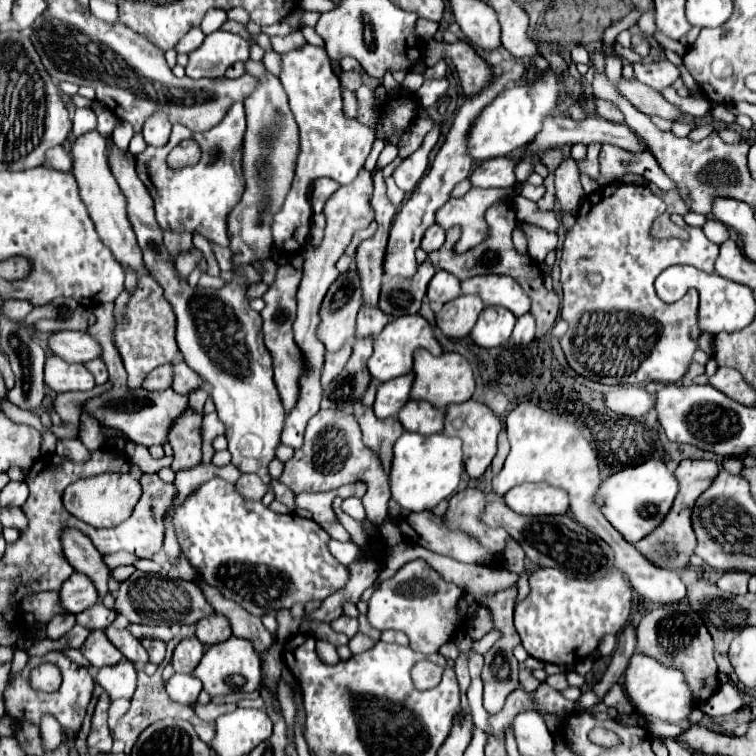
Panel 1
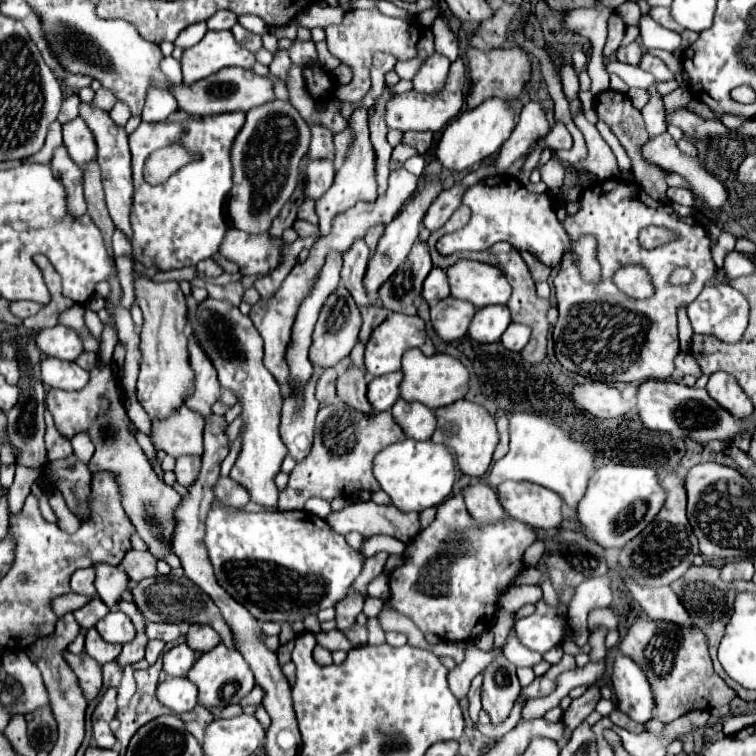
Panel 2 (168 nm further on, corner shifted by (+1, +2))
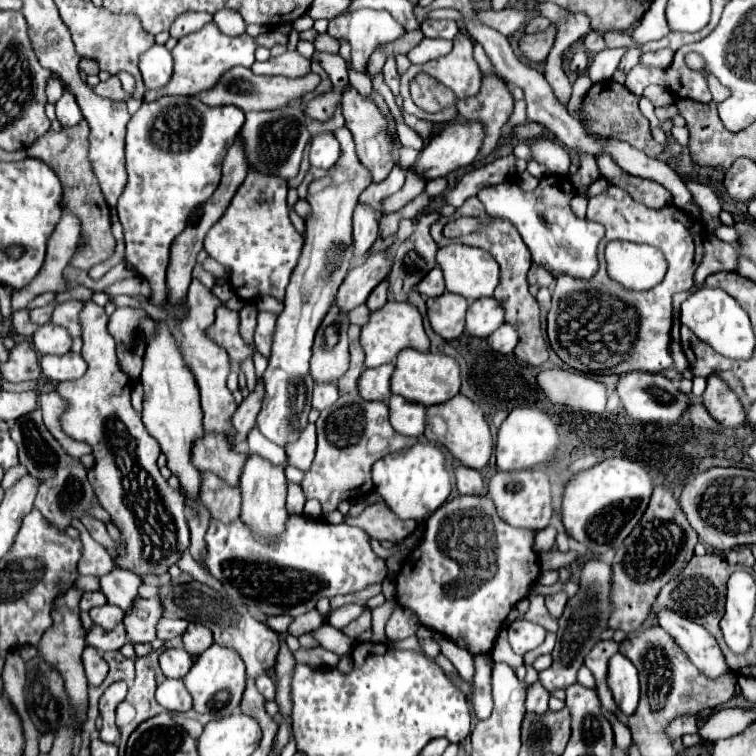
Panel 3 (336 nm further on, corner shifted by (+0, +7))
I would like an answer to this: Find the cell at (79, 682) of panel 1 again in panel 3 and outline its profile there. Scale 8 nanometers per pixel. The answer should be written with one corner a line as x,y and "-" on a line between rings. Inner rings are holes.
87,646
83,650
83,668
85,668
85,674
87,674
87,680
91,686
99,686
105,676
107,676
107,662
103,660
103,656
93,648
93,646

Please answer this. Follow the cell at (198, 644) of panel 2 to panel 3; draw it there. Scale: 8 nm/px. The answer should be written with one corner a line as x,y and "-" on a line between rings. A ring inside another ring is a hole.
189,624
183,634
183,644
187,652
199,656
213,644
213,632
209,632
209,628
205,628
203,624

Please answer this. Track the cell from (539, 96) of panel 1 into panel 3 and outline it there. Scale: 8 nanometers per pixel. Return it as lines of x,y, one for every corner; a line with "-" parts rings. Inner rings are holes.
455,122
451,126
447,126
441,134
433,136
431,142
427,144
425,150
419,152
419,158
417,162
413,164
413,170
421,176
425,176
427,180
433,180
433,178
439,178
439,176
445,176
457,168
465,168
465,166
471,166
477,158
477,154
481,152
481,144
483,144
483,138
485,138
485,128
479,124
479,122

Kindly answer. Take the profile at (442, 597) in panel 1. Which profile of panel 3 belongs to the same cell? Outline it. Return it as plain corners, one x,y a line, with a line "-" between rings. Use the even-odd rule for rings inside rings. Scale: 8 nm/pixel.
455,496
427,518
423,540
409,554
397,576
397,602
413,610
423,626
451,640
463,636
471,654
489,652
511,608
527,596
531,584
539,578
539,556
533,550
533,540
533,530
513,528
501,520
491,498

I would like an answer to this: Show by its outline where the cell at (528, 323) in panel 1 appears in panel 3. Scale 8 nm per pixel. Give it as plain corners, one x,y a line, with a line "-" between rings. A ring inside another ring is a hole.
501,324
501,328
497,328
491,336
489,336
489,344
497,350
497,352
501,352
501,354
511,354
513,350
515,350
515,346
517,346
517,340
519,340
519,336
517,336
517,330
511,326
511,324

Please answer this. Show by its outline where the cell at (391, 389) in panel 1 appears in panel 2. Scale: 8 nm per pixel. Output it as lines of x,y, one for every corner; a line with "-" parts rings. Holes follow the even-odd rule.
394,371
388,375
374,377
368,383
366,397
368,397
370,405
374,407
374,411
388,411
396,403
396,399
400,397
400,393
398,393
400,381
402,381
402,371

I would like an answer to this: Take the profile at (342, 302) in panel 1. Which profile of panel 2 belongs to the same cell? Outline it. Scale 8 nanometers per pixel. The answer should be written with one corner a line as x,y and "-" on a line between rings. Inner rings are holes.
340,283
336,293
328,297
328,301
324,303
324,309
320,311
320,319
316,323
316,329
312,335
312,347
310,347
312,365
322,369
336,367
344,357
350,355
352,347
356,345
358,333
360,333
360,311
352,301
352,295
348,293
348,289
344,289
344,285

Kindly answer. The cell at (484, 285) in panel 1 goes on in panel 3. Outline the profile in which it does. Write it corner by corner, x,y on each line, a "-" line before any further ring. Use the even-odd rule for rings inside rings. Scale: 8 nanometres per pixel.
449,244
449,246
439,248
437,262
445,274
447,292
461,294
469,302
483,298
483,296
493,296
493,292
499,284
499,264
493,260
493,256
489,256
489,252
485,252
481,248
473,248
473,246
465,246
465,244

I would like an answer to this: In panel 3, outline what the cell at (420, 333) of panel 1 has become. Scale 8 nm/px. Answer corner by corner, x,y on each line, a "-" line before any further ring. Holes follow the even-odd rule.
389,300
381,310
371,312
371,320
361,328
361,346
365,350
365,366
377,368
389,362
395,362
397,354
405,348
415,348
419,352
429,350
429,338
423,330
423,318
419,310
409,302

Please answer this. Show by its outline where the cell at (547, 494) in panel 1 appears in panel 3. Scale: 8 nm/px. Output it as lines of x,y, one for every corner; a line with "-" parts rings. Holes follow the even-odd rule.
523,470
523,472
497,472
489,480
489,494
497,506
497,512
503,520
517,528
543,530
549,526
553,516
551,504
551,480
543,470

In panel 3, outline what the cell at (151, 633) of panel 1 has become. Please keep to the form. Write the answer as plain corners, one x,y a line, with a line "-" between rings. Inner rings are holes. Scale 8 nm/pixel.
161,618
157,624
157,638
161,638
165,642
175,636
181,636
185,632
187,624
189,622
185,622
183,619

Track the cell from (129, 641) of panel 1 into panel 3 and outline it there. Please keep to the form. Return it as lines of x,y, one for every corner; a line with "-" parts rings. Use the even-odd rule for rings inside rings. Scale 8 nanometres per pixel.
105,604
101,608
91,608
89,614
91,614
93,624
97,624
105,630
113,630
117,624
123,622
123,616
125,616
125,612
113,604

